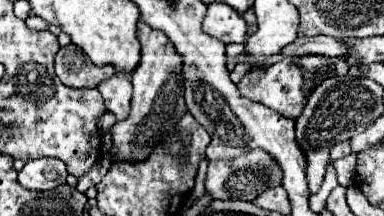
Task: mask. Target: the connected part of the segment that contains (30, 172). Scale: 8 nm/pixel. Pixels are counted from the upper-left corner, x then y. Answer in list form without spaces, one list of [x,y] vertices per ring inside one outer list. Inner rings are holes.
[[[34,159],[18,171],[18,183],[30,191],[54,189],[64,185],[66,177],[66,165],[60,159]]]

